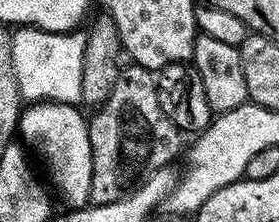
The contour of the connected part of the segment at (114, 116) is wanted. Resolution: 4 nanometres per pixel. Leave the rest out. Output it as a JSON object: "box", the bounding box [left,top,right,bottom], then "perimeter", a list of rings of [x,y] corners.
{"box":[89,65,183,206],"perimeter":[[[127,65],[118,75],[116,88],[112,88],[112,96],[104,100],[102,106],[93,111],[94,119],[89,119],[90,143],[92,144],[92,188],[90,202],[96,206],[112,204],[116,200],[138,189],[147,178],[157,172],[162,166],[171,165],[182,146],[183,135],[164,116],[164,108],[160,108],[158,95],[158,80],[151,71],[143,66]]]}

